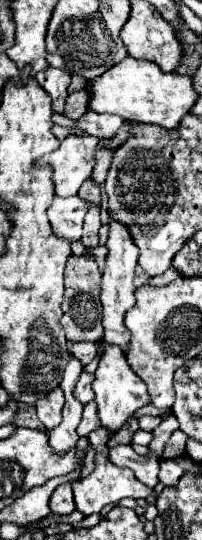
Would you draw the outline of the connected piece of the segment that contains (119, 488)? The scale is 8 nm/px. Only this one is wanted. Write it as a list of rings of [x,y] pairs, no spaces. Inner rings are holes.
[[[95,429],[91,435],[89,435],[89,441],[95,449],[95,469],[79,479],[79,481],[73,481],[71,487],[73,487],[73,501],[75,501],[75,507],[77,511],[81,511],[83,515],[93,515],[93,513],[99,513],[103,507],[107,505],[115,505],[119,503],[121,499],[125,497],[133,497],[133,499],[145,499],[153,489],[149,489],[147,485],[143,485],[141,481],[135,479],[133,471],[131,469],[125,469],[125,467],[117,467],[115,463],[109,461],[109,449],[107,449],[107,429]],[[101,435],[105,435],[105,439],[101,439]]]

